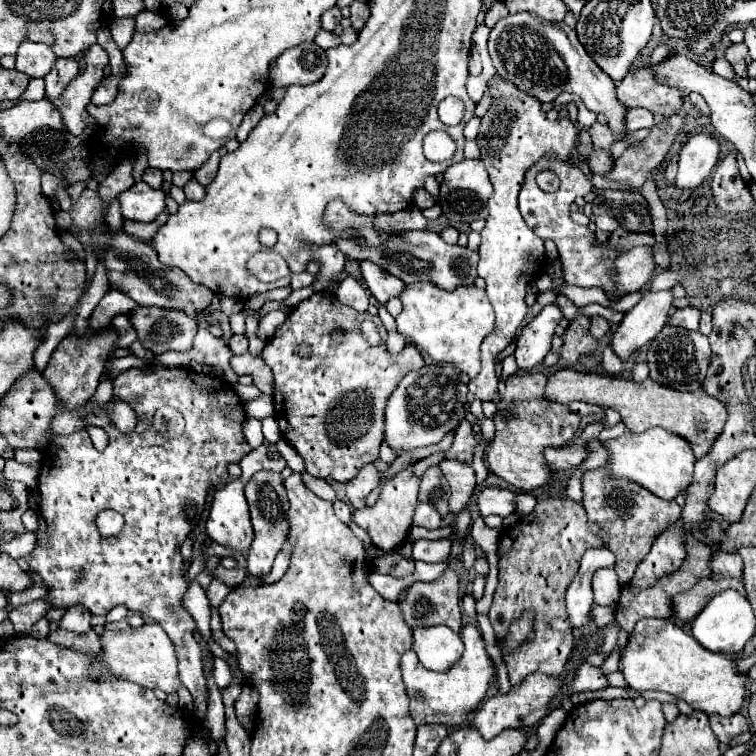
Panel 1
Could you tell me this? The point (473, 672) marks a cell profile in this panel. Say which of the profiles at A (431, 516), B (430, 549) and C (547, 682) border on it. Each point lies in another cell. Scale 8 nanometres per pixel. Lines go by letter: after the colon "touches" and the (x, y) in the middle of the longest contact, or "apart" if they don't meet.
A: apart
B: apart
C: touches (479, 706)

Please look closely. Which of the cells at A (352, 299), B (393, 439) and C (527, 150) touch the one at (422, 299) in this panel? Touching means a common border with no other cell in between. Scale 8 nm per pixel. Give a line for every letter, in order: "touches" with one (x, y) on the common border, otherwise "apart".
A: apart
B: touches (445, 364)
C: touches (488, 334)

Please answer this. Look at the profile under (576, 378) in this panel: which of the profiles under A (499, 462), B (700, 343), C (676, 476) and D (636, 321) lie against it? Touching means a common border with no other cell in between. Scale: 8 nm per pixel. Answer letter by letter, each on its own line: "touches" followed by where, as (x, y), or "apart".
A: touches (551, 400)
B: touches (671, 387)
C: touches (672, 433)
D: apart

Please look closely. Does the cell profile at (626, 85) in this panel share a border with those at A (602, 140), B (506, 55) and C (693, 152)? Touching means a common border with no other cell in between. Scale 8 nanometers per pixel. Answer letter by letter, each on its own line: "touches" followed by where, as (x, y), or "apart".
A: apart
B: touches (618, 98)
C: apart

